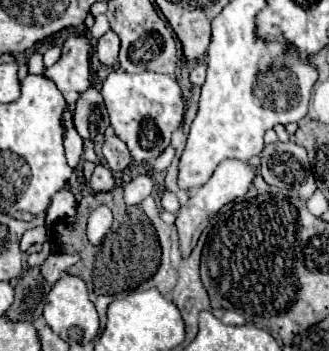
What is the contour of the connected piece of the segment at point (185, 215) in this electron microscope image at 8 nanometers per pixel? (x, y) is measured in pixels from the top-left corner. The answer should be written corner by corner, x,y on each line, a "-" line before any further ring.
225,160
221,162
213,176
209,178
209,182
205,182
201,188
197,188
189,200
179,208
179,214
175,218
175,226
177,226
177,234
179,234
179,250
183,258
189,258
191,250
193,250
193,232
195,236
201,234
201,230
205,230
205,226
209,224
209,220
231,200
241,198
247,194
251,180
255,176
255,170
251,170
245,162
237,162
237,160

